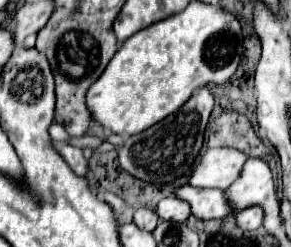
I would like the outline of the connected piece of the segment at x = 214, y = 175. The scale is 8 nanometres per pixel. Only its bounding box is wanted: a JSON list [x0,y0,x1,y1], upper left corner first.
[188,149,248,189]

